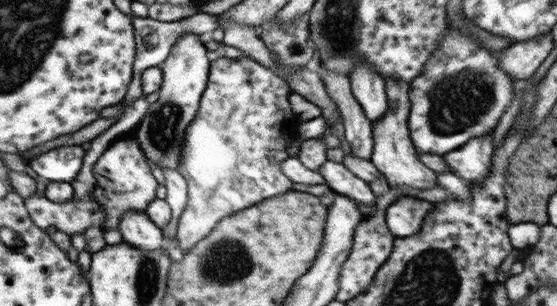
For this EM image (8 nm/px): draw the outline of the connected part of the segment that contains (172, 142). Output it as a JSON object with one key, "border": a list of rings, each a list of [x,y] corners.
{"border":[[[196,34],[176,36],[170,55],[159,66],[163,73],[162,85],[158,89],[159,99],[150,103],[148,113],[132,133],[152,166],[160,167],[163,171],[167,168],[179,172],[185,129],[196,117],[202,93],[206,89],[208,63],[206,47]]]}

